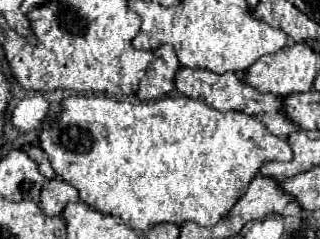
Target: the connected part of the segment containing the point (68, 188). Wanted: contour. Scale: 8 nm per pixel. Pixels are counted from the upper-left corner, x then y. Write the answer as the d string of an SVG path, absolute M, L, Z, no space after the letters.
M53 178L41 190L39 206L41 206L43 214L47 214L47 216L61 216L65 204L77 202L77 200L79 200L79 192L71 184Z

